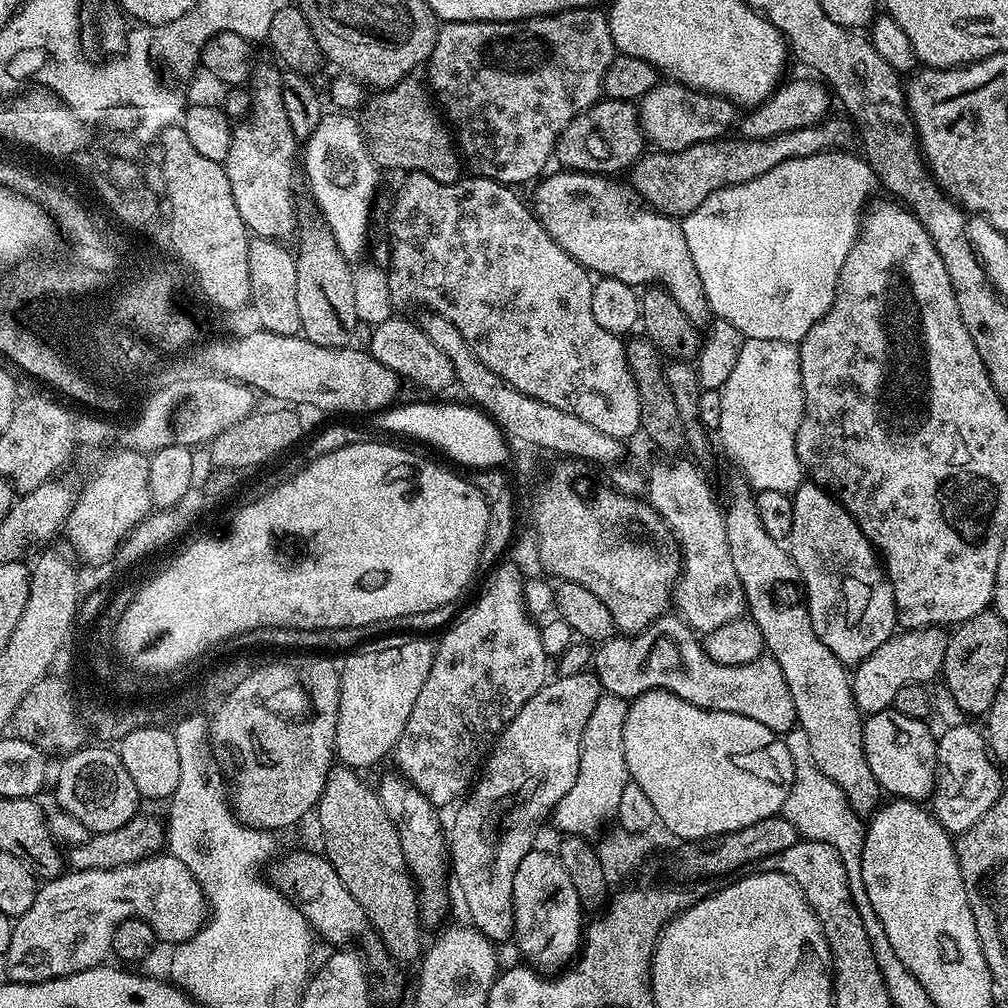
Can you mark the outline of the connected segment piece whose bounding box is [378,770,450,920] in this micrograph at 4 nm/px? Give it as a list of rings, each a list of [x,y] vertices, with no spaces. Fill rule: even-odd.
[[[391,770],[378,783],[378,791],[380,793],[380,801],[386,810],[386,814],[392,818],[398,830],[398,838],[402,842],[402,850],[406,854],[406,862],[408,869],[412,871],[413,877],[422,885],[422,908],[432,920],[436,920],[440,916],[440,911],[444,908],[444,896],[440,893],[440,887],[444,884],[444,875],[450,872],[450,844],[446,839],[446,828],[440,825],[440,816],[437,805],[430,802],[430,798],[426,798],[426,794],[422,794],[422,790],[418,790],[418,786],[414,786],[407,777],[400,774],[399,771]]]

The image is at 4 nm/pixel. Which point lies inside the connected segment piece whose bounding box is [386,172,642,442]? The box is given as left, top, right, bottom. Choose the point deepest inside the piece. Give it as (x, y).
(471, 252)

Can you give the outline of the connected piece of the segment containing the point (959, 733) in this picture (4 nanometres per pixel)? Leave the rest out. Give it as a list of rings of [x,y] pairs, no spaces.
[[[965,722],[943,729],[936,742],[936,781],[930,811],[949,834],[959,834],[974,826],[974,822],[994,806],[1002,791],[998,764],[988,751],[985,733],[971,728],[970,724]]]

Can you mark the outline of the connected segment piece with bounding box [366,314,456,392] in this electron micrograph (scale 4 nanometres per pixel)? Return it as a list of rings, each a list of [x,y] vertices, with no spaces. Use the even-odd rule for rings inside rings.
[[[393,314],[389,320],[375,325],[371,329],[372,337],[366,344],[367,351],[375,356],[382,366],[394,370],[397,376],[405,381],[412,381],[420,388],[429,388],[432,392],[440,392],[443,388],[453,387],[455,370],[450,358],[430,342],[419,323],[412,320],[403,320],[400,314]]]

